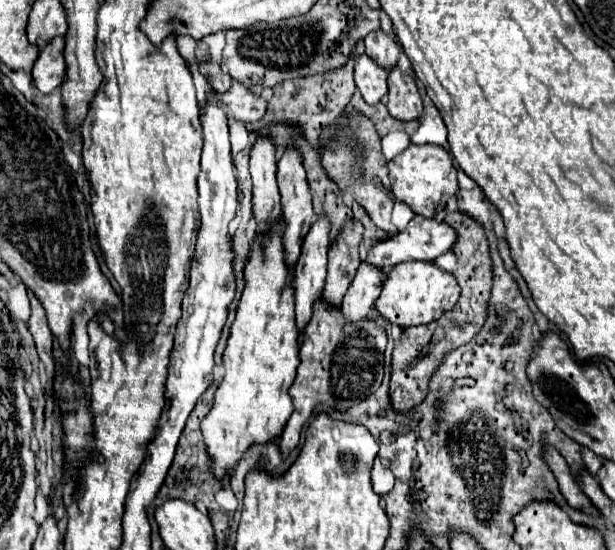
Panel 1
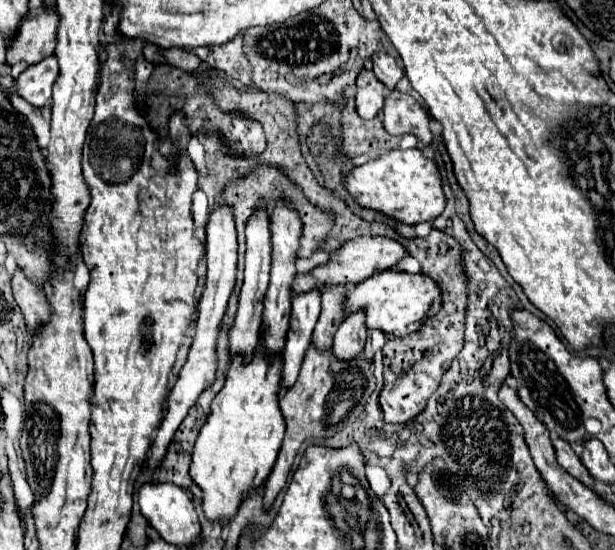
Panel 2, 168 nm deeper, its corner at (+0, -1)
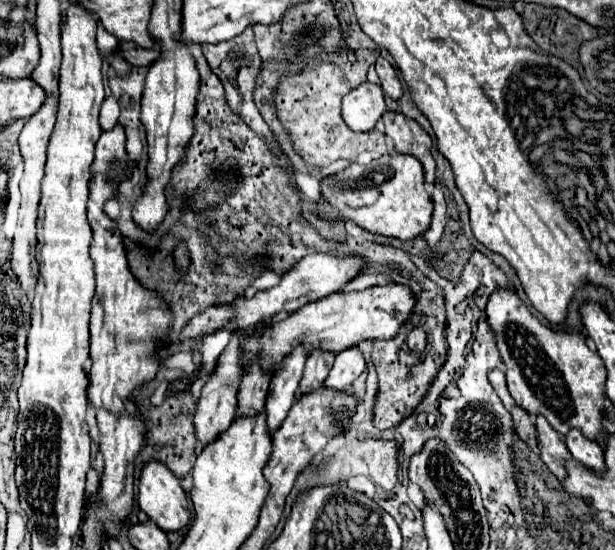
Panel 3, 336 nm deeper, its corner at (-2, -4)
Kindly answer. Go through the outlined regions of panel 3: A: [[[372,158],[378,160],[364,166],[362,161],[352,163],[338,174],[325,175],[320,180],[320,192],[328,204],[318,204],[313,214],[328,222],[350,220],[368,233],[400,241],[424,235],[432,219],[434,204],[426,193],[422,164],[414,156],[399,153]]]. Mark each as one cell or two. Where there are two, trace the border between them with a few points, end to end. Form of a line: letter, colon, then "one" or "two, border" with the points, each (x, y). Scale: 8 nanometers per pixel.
A: one

